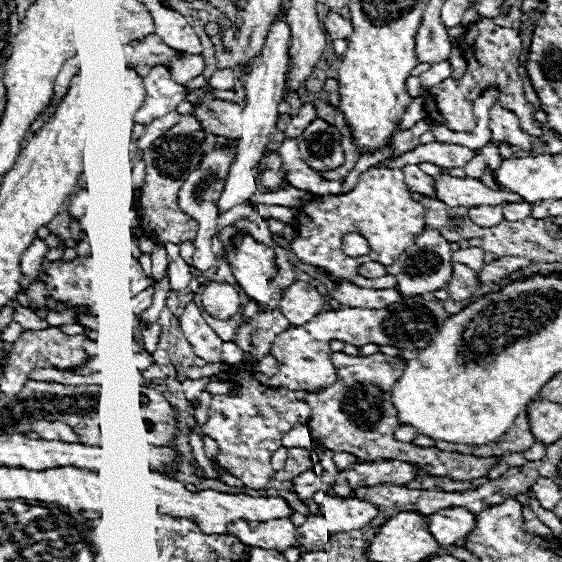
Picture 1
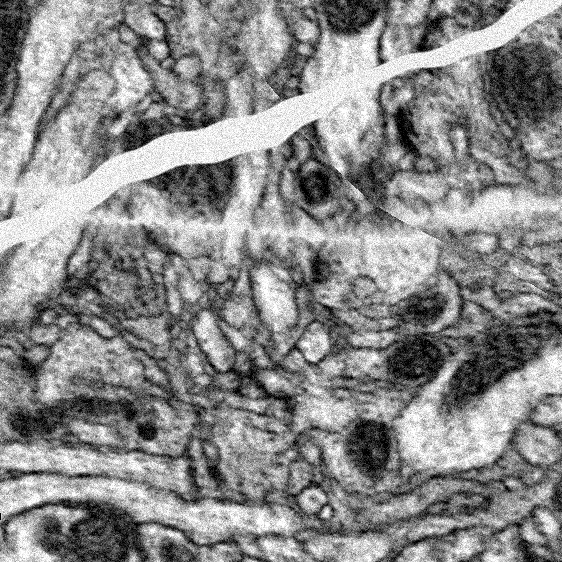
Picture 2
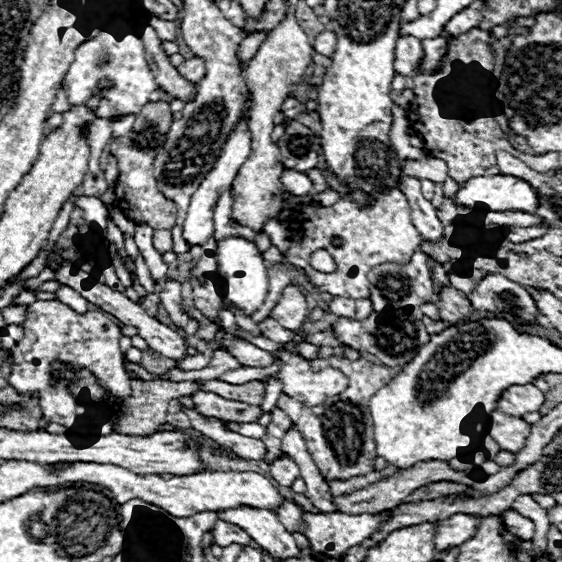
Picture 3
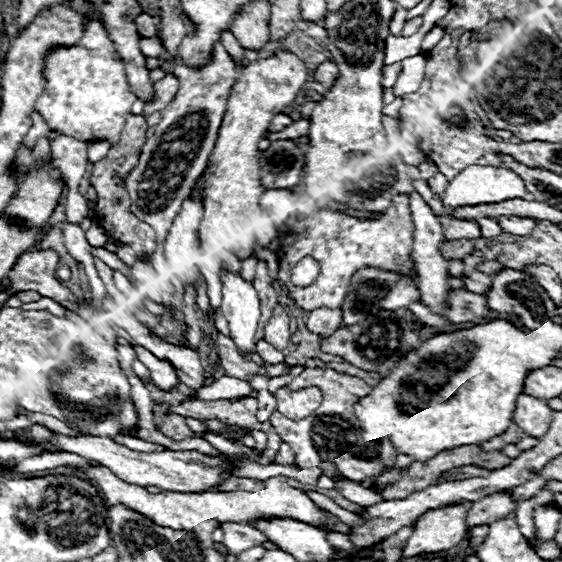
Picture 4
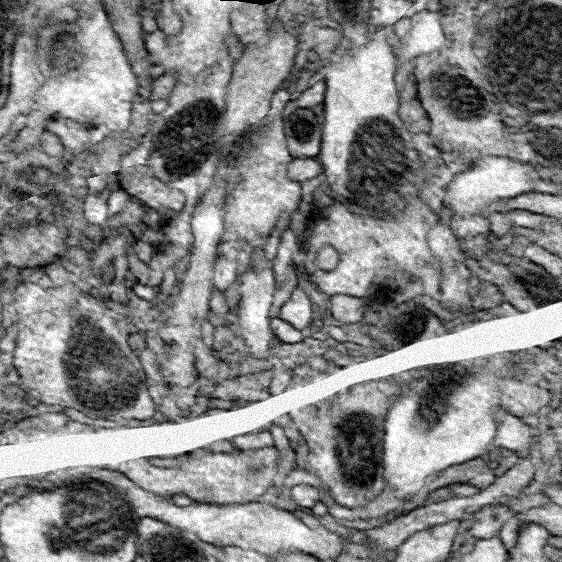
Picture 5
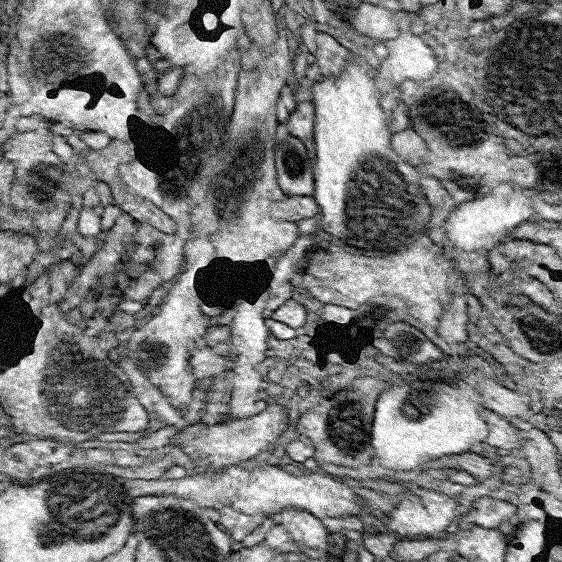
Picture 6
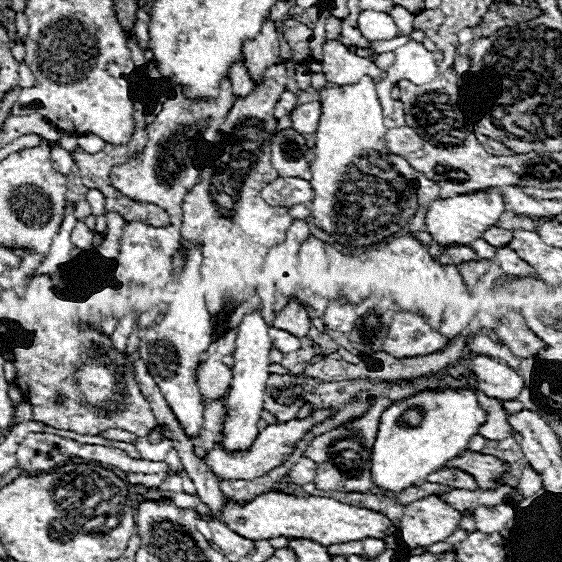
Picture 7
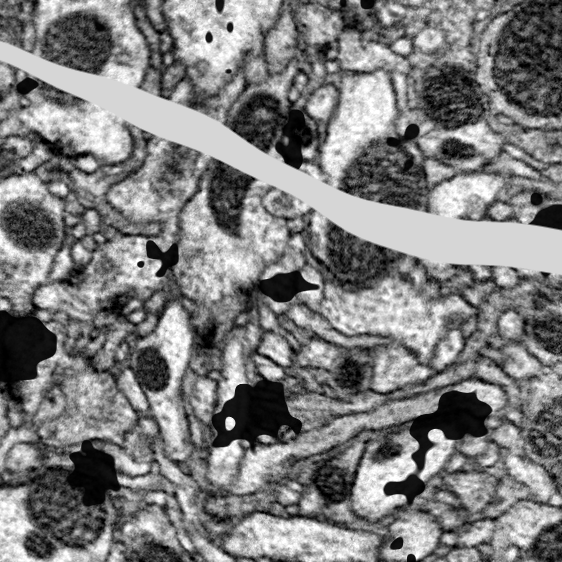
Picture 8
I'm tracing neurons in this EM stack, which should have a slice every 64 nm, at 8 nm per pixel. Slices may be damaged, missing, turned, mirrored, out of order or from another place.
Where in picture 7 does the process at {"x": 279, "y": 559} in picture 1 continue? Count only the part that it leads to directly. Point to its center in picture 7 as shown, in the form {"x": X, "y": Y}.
{"x": 234, "y": 547}

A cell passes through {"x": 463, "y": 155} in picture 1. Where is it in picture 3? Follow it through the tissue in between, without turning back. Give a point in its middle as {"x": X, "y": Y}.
{"x": 432, "y": 168}

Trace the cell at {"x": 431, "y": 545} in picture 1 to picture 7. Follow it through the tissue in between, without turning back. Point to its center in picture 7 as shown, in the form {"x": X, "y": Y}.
{"x": 428, "y": 522}

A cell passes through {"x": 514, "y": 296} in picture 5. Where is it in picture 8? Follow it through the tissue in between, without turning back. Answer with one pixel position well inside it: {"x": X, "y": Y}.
{"x": 555, "y": 340}

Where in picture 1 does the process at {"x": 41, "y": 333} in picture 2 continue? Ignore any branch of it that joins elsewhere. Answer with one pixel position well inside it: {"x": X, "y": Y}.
{"x": 12, "y": 334}

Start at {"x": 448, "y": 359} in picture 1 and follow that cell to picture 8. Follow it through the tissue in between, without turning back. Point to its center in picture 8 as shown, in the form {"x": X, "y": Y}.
{"x": 393, "y": 472}

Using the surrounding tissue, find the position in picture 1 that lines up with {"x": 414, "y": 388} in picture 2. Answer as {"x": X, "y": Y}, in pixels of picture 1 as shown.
{"x": 413, "y": 353}

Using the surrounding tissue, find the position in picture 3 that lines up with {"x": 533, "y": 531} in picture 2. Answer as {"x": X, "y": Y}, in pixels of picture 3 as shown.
{"x": 519, "y": 516}

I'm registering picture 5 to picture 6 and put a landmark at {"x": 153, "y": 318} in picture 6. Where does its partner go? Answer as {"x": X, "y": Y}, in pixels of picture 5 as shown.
{"x": 165, "y": 310}

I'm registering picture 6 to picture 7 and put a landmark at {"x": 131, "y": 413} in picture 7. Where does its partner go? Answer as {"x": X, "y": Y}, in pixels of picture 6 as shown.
{"x": 120, "y": 413}

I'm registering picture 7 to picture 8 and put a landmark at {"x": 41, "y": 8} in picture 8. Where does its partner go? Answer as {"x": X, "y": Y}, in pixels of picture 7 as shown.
{"x": 33, "y": 7}

